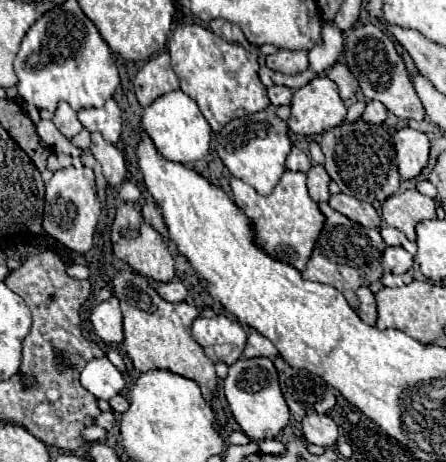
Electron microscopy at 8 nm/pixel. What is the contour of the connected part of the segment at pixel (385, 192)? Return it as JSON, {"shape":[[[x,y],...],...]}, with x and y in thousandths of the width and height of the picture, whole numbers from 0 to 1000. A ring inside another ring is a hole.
{"shape":[[[818,260],[769,264],[720,290],[720,325],[729,333],[729,368],[769,420],[796,424],[814,437],[859,437],[890,416],[899,381],[890,372],[886,320],[877,290],[854,268],[827,268]]]}

